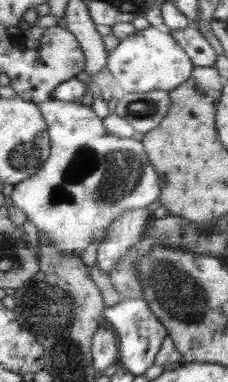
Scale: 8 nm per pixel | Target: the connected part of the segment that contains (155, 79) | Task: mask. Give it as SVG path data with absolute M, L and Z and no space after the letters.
M153 26L120 39L117 48L108 54L106 64L119 86L128 93L172 91L183 85L197 67L168 29L161 30Z

